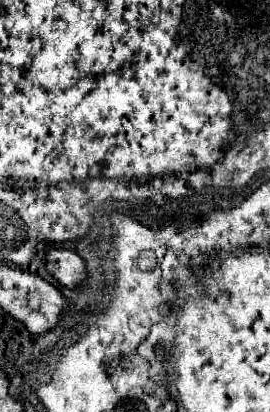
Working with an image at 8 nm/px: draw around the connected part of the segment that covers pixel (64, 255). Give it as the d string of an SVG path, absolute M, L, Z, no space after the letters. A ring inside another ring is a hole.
M50 249L46 257L48 257L48 263L46 263L48 271L58 279L60 285L68 289L76 289L88 277L84 259L74 251Z

